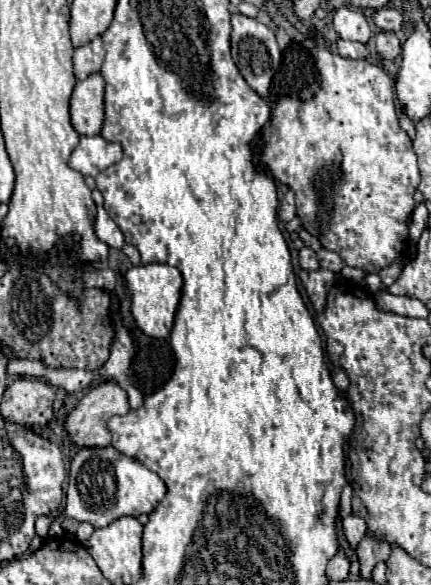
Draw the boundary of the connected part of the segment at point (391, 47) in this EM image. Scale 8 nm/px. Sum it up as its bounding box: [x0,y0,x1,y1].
[377,33,402,59]

